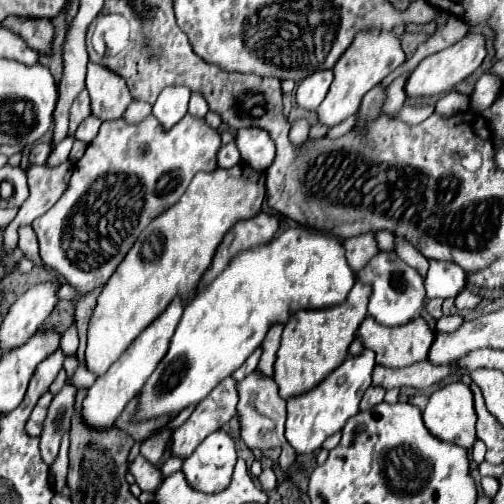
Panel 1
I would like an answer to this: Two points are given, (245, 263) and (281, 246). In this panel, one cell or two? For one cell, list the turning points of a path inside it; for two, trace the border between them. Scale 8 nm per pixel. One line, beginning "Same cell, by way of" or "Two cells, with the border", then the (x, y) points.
Same cell, by way of (268, 264)

